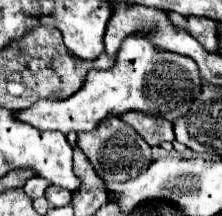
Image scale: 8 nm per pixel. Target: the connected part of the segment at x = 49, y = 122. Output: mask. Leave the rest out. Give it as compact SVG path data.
M143 30L133 32L123 40L115 56L113 68L89 72L87 80L73 96L57 102L39 100L37 104L33 104L33 108L19 110L17 118L25 120L27 124L33 124L35 128L59 130L63 134L71 130L95 130L97 124L107 118L107 114L125 114L131 110L175 122L175 118L187 114L185 106L191 106L195 102L197 94L201 92L201 82L203 80L193 58L155 48L149 38L149 32Z

